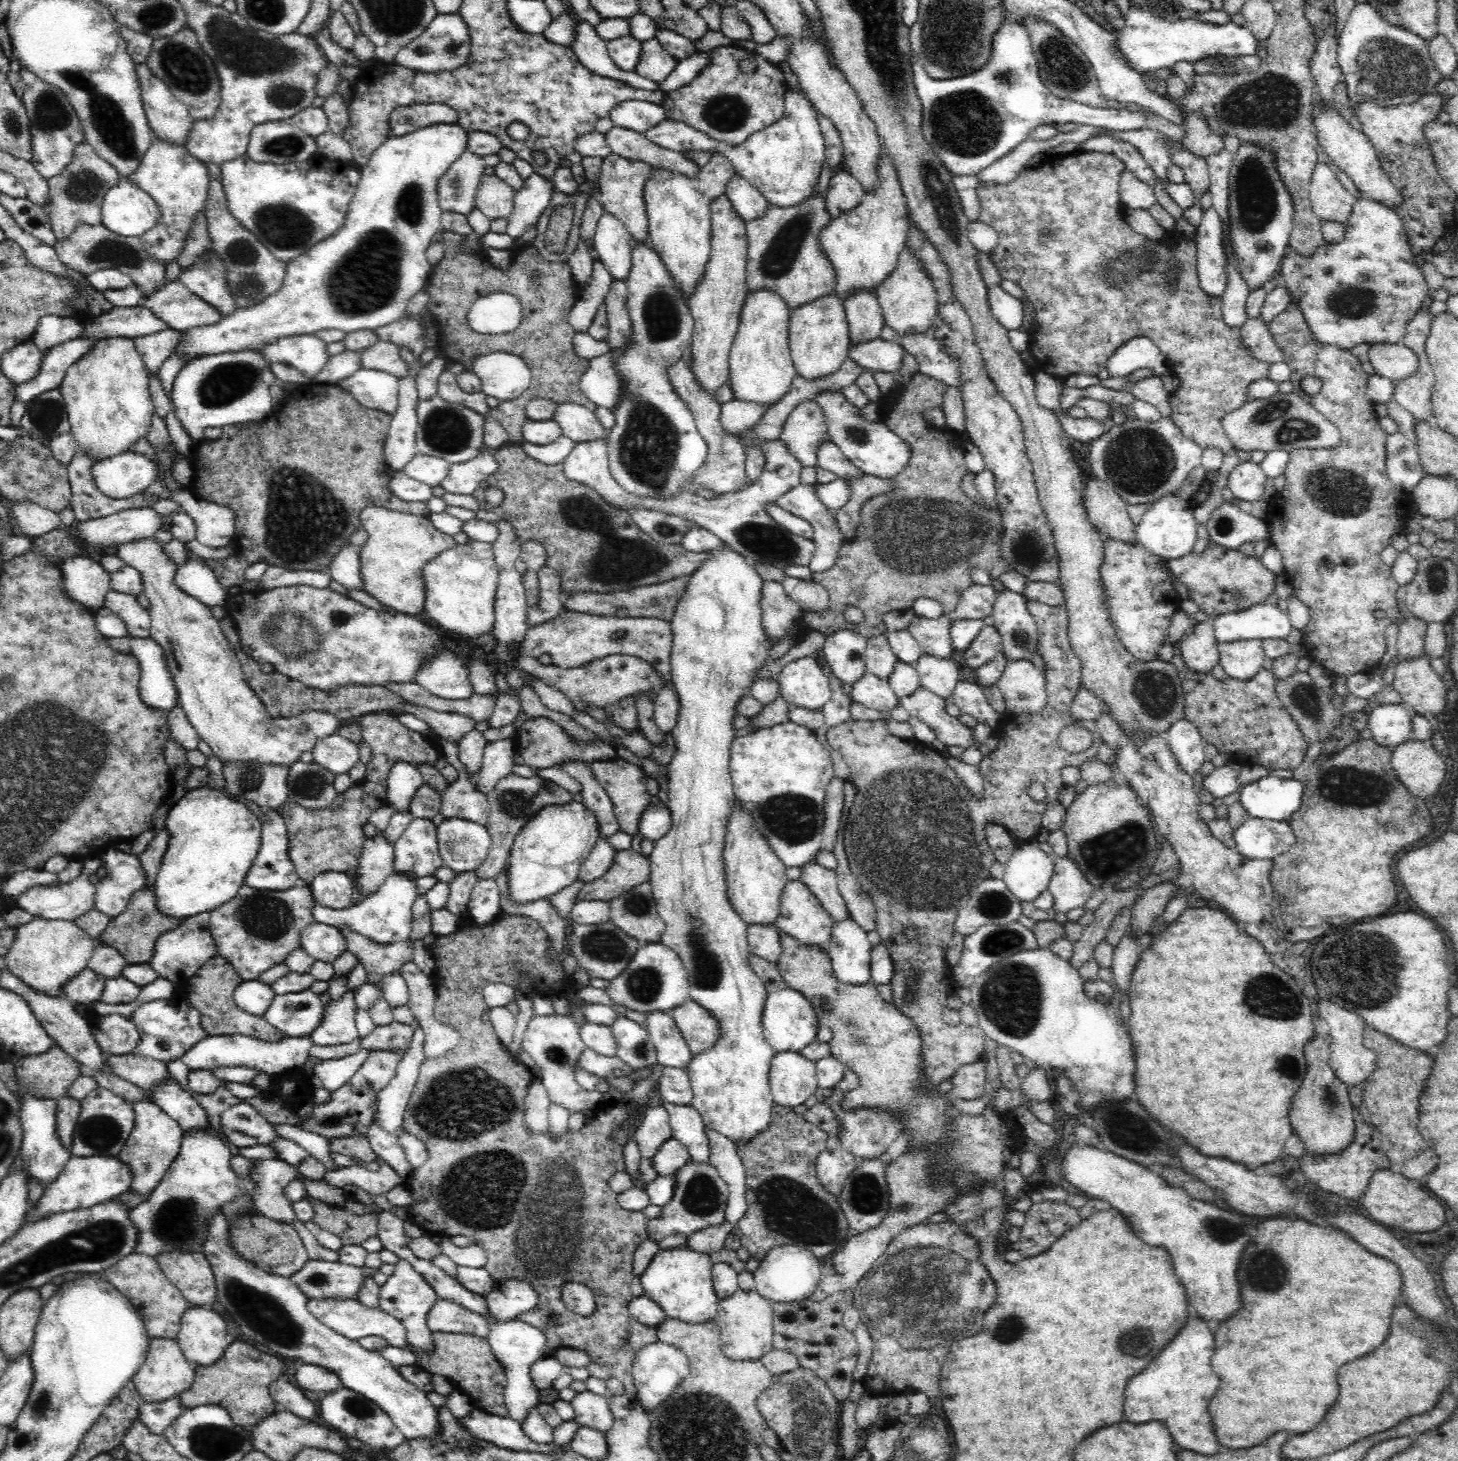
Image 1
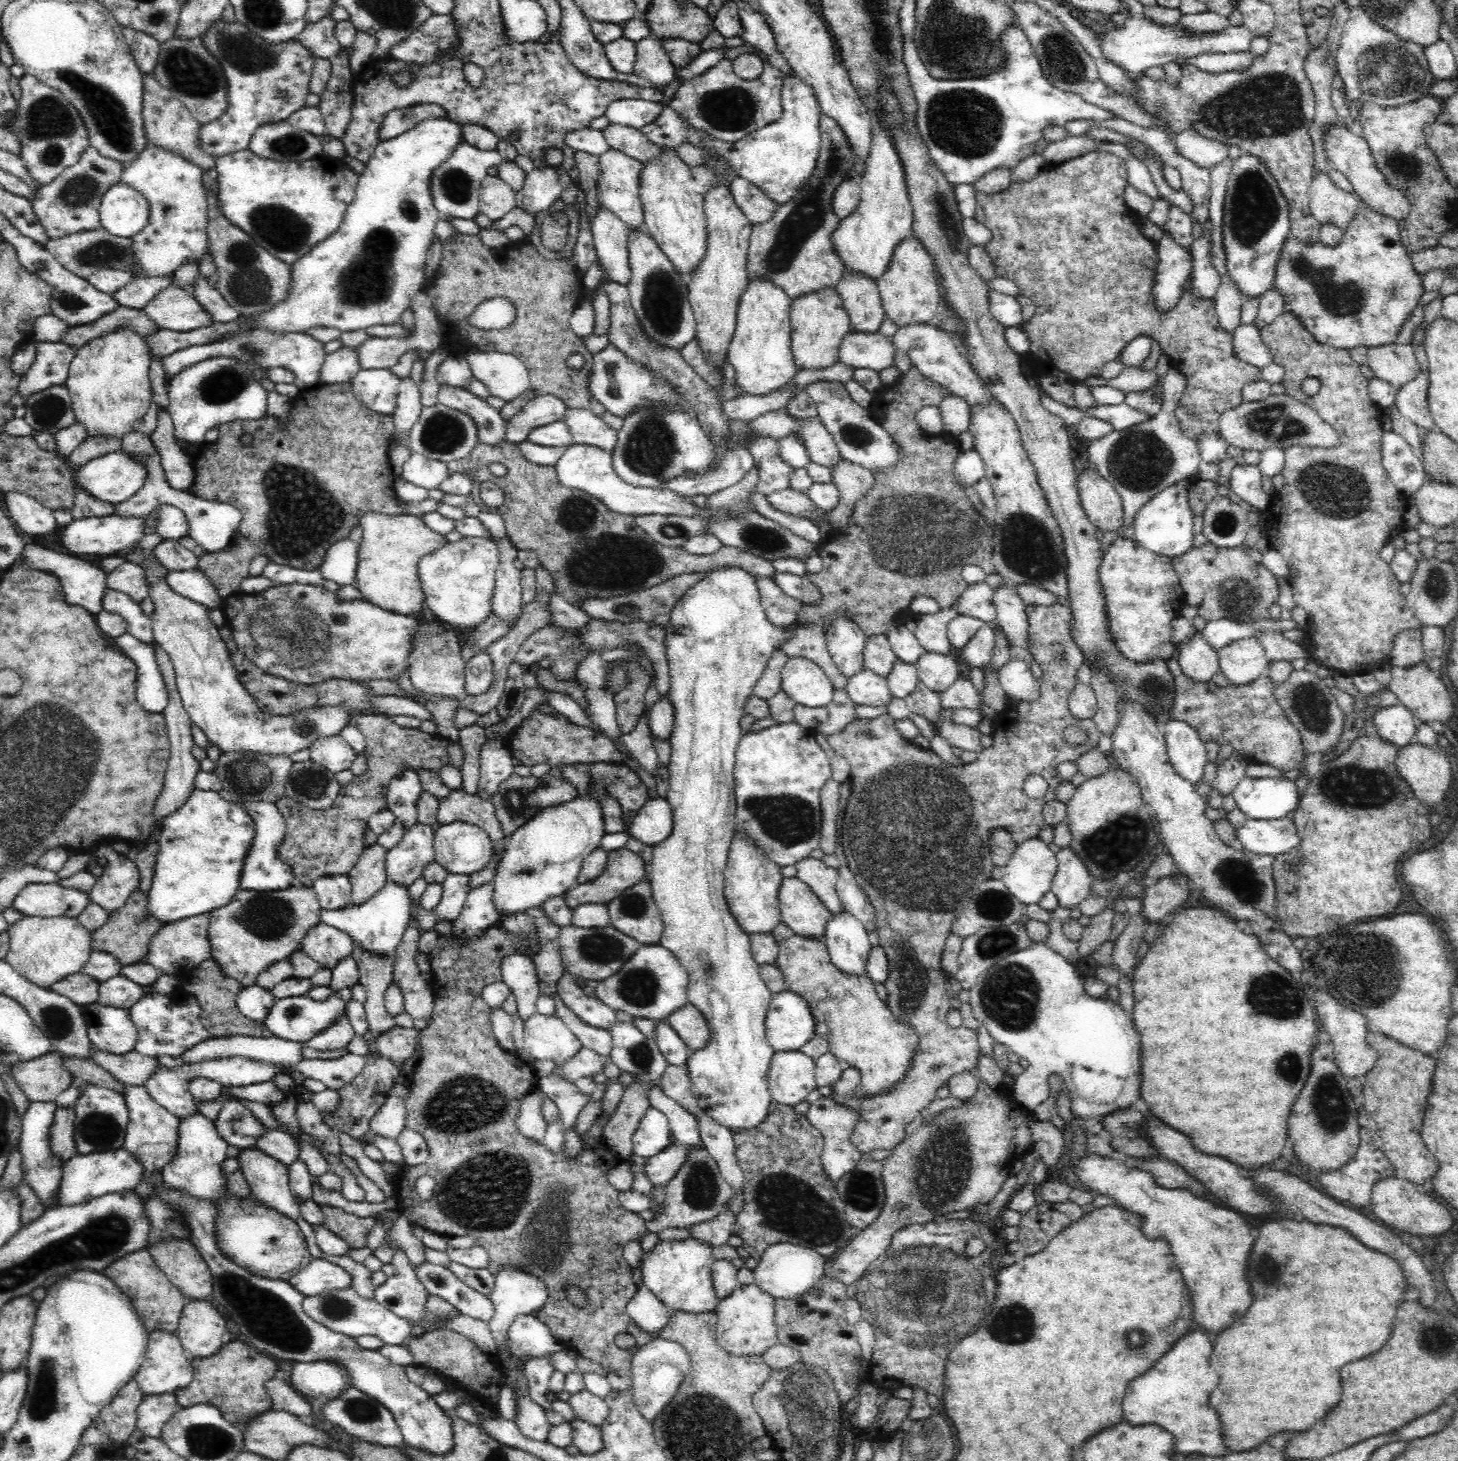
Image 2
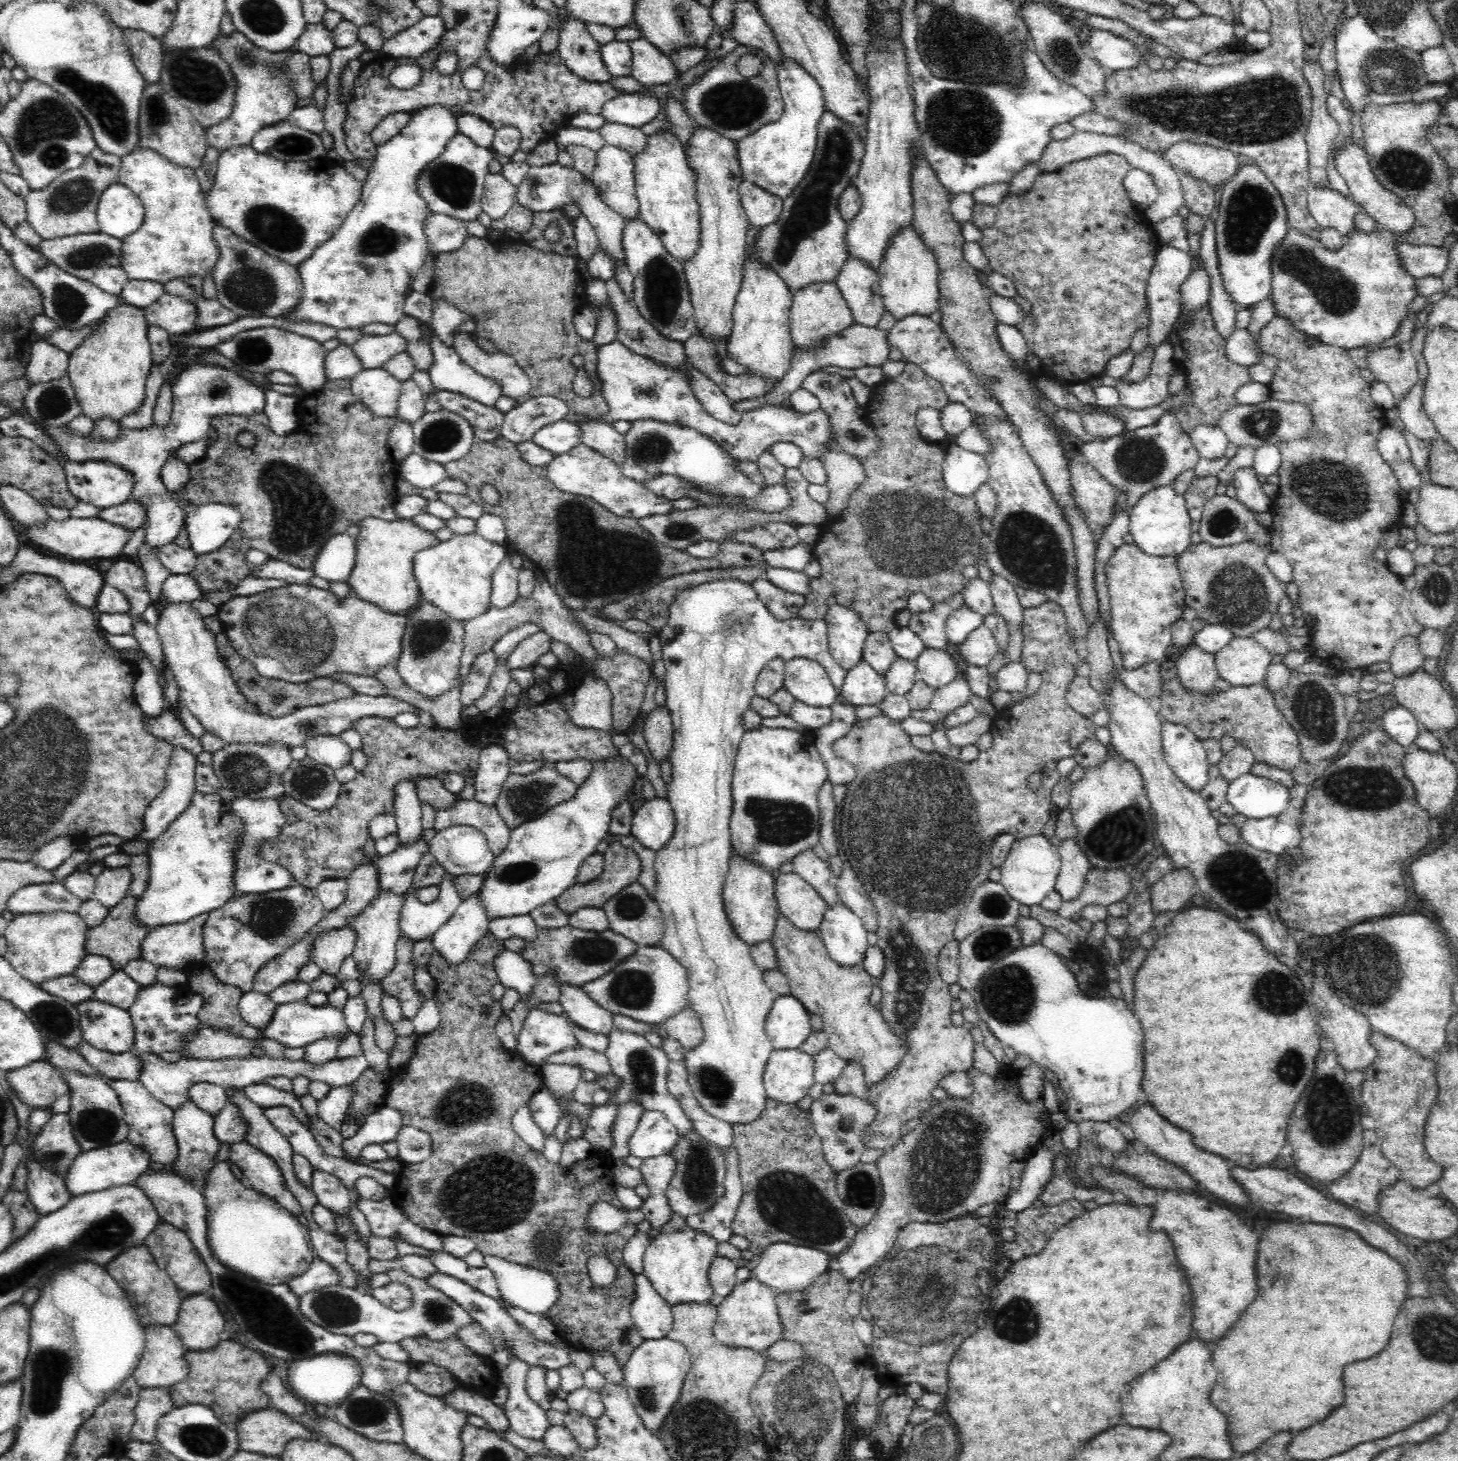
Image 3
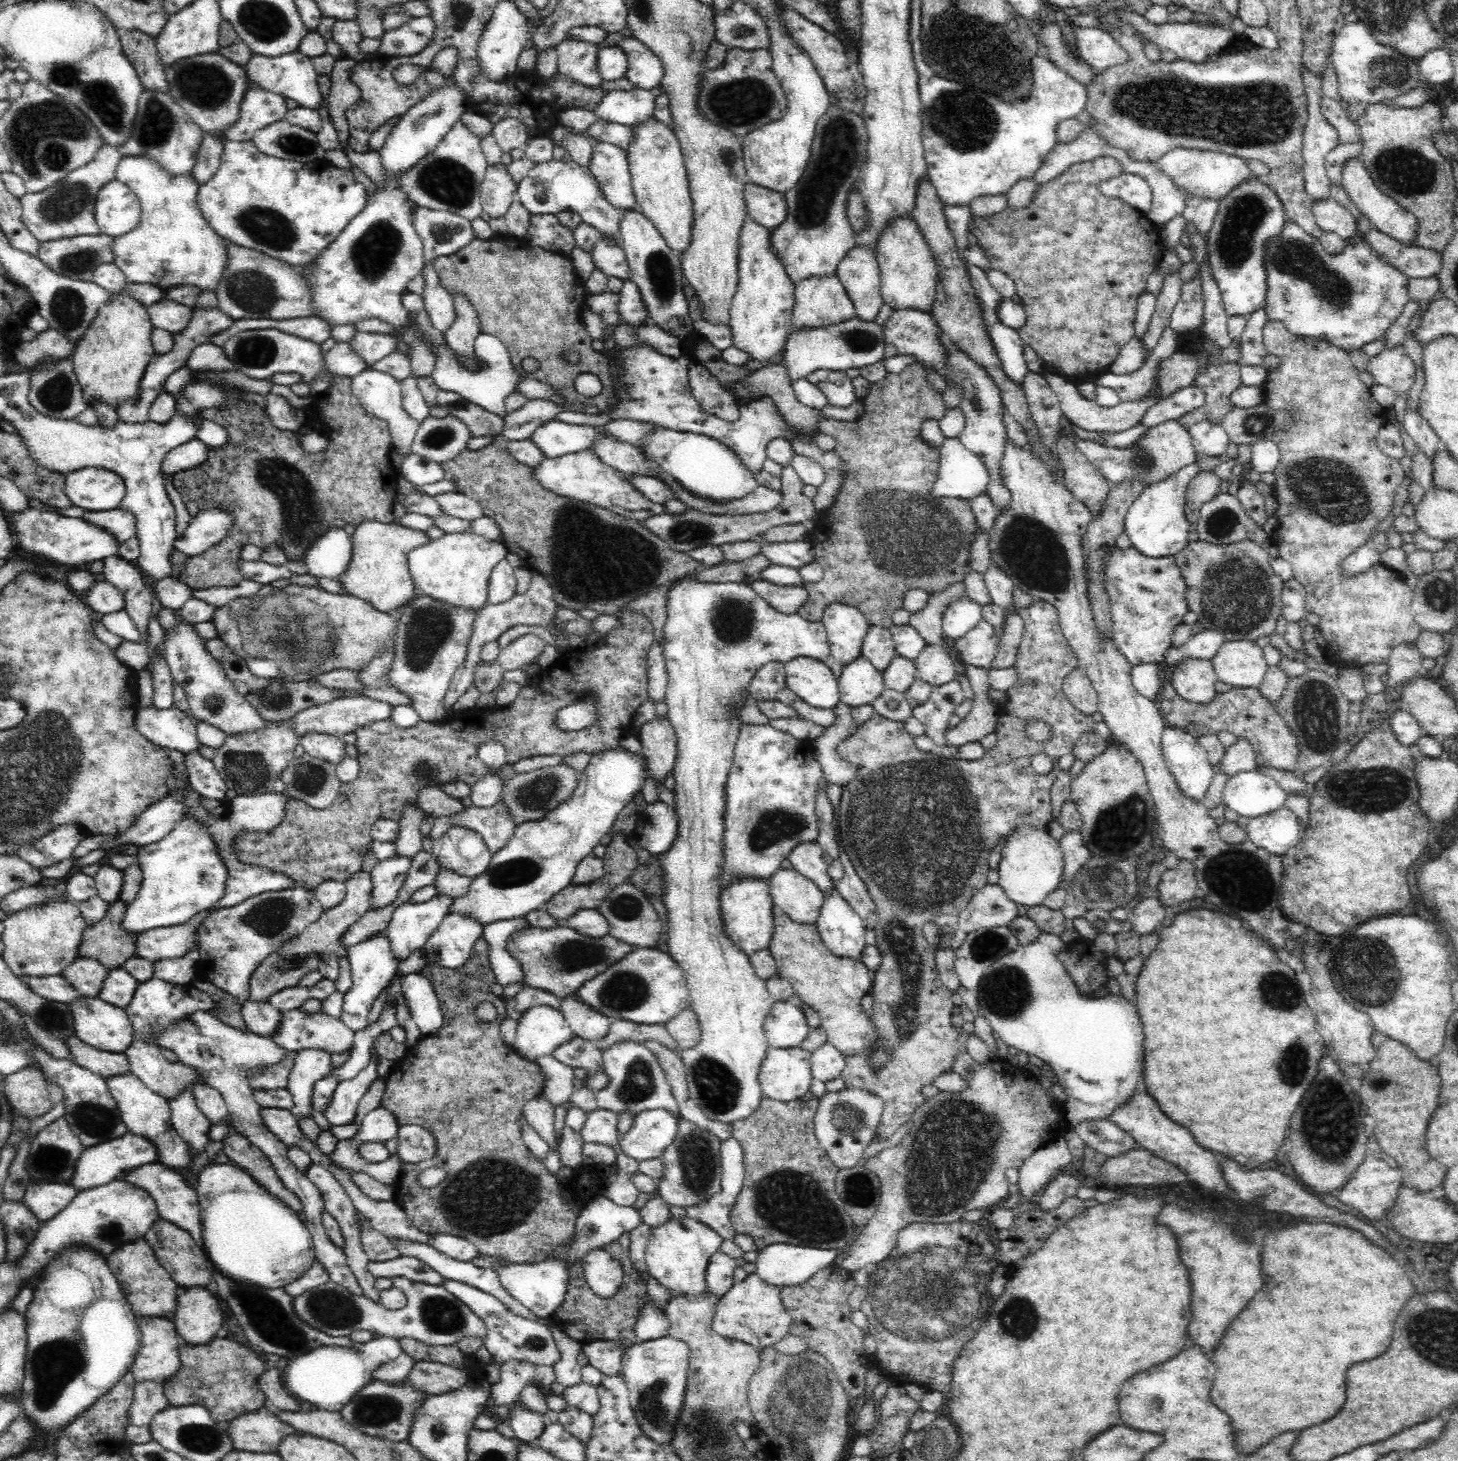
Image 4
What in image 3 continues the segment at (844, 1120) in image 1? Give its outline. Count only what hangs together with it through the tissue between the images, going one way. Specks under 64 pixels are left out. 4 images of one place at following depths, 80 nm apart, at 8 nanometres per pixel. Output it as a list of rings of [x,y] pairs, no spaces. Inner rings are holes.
[[[1052,601],[1023,610],[1022,630],[1025,639],[1023,641],[1021,663],[1027,672],[1040,672],[1042,675],[1042,682],[1039,689],[1033,695],[1020,700],[1016,704],[1014,703],[1009,707],[1005,707],[994,716],[989,729],[993,737],[992,746],[987,750],[980,751],[974,761],[965,763],[960,761],[960,759],[951,759],[950,756],[944,758],[944,756],[938,754],[936,751],[926,753],[916,749],[910,742],[911,736],[906,734],[906,731],[900,726],[900,721],[892,720],[890,717],[884,716],[883,714],[866,720],[857,720],[856,724],[848,730],[848,734],[844,734],[842,738],[838,738],[838,740],[832,742],[833,751],[840,758],[844,758],[844,760],[852,764],[856,771],[854,781],[847,785],[848,794],[846,794],[844,804],[839,810],[838,833],[840,848],[845,853],[850,866],[852,866],[853,870],[857,873],[857,877],[860,879],[866,894],[872,899],[877,913],[877,929],[875,932],[877,934],[877,945],[883,950],[886,959],[885,970],[878,980],[879,986],[882,989],[882,1001],[878,1005],[879,1012],[881,1012],[881,1016],[883,1020],[885,1020],[885,1024],[891,1029],[891,1032],[893,1032],[895,1036],[906,1036],[905,1040],[907,1040],[907,1044],[909,1044],[909,1049],[906,1050],[906,1056],[904,1056],[902,1062],[899,1062],[897,1069],[894,1069],[885,1079],[882,1079],[875,1085],[866,1085],[864,1070],[862,1070],[860,1063],[857,1062],[847,1063],[847,1066],[834,1082],[833,1092],[837,1095],[850,1094],[854,1097],[862,1098],[862,1101],[870,1102],[870,1105],[874,1105],[874,1109],[876,1109],[876,1116],[872,1118],[870,1125],[866,1126],[865,1130],[862,1130],[862,1143],[864,1143],[865,1148],[883,1148],[885,1150],[890,1150],[892,1147],[895,1147],[901,1142],[902,1134],[900,1133],[900,1128],[902,1128],[908,1120],[918,1118],[918,1115],[922,1114],[927,1106],[930,1106],[932,1099],[934,1099],[933,1090],[940,1087],[940,1081],[953,1072],[968,1072],[973,1066],[973,1052],[976,1042],[974,1042],[972,1034],[966,1027],[954,1026],[954,1023],[951,1021],[950,1016],[953,1011],[950,1004],[952,1004],[953,997],[950,995],[950,992],[948,992],[949,984],[946,984],[946,982],[942,980],[940,971],[938,970],[938,955],[940,950],[942,950],[950,940],[954,940],[953,932],[956,924],[955,920],[968,904],[970,898],[972,898],[976,888],[989,879],[990,870],[993,868],[993,864],[991,863],[991,847],[998,834],[1010,833],[1014,836],[1016,841],[1018,839],[1028,838],[1030,835],[1041,834],[1044,824],[1046,824],[1050,818],[1049,808],[1053,804],[1053,788],[1061,778],[1057,771],[1058,761],[1061,761],[1063,758],[1073,757],[1078,747],[1085,740],[1096,739],[1095,731],[1097,730],[1097,726],[1091,719],[1076,713],[1065,699],[1067,688],[1071,680],[1076,676],[1076,670],[1081,664],[1080,657],[1078,653],[1076,653],[1074,641],[1070,638],[1066,624],[1067,621],[1065,620],[1065,614],[1063,614],[1061,606]],[[1038,772],[1042,775],[1042,788],[1040,788],[1038,792],[1032,792],[1032,790],[1028,790],[1026,782],[1032,773]]]

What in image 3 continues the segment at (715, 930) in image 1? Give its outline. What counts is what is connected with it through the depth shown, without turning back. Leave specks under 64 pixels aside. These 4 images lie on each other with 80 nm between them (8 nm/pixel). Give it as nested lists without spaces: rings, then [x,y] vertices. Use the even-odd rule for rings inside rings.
[[[719,579],[718,581],[706,582],[700,586],[688,587],[676,594],[673,598],[673,603],[670,605],[669,618],[666,626],[661,628],[658,637],[661,646],[661,658],[665,665],[665,689],[666,699],[665,705],[670,711],[673,720],[673,736],[672,746],[670,748],[669,759],[671,762],[671,779],[667,785],[667,800],[670,802],[673,809],[675,819],[675,830],[671,840],[668,840],[661,850],[656,851],[654,862],[654,877],[656,877],[656,888],[652,898],[659,906],[663,915],[665,931],[659,942],[659,946],[666,949],[674,958],[681,963],[686,969],[687,977],[689,978],[689,991],[687,1004],[690,1005],[701,1018],[703,1026],[703,1040],[692,1050],[686,1051],[685,1066],[689,1074],[689,1083],[696,1097],[696,1100],[701,1104],[701,1107],[710,1116],[716,1117],[722,1121],[732,1123],[749,1123],[754,1122],[762,1111],[765,1109],[767,1092],[763,1081],[763,1074],[772,1054],[772,1045],[765,1033],[765,1022],[770,1012],[772,1002],[776,995],[766,986],[762,971],[751,957],[751,946],[746,944],[735,934],[730,921],[726,915],[726,908],[723,901],[723,888],[726,872],[728,872],[728,864],[731,862],[733,854],[730,822],[732,814],[734,814],[734,797],[732,797],[732,778],[735,767],[735,758],[739,742],[745,733],[742,727],[743,715],[749,709],[751,698],[755,695],[755,682],[760,674],[760,671],[772,660],[772,658],[783,658],[789,661],[793,658],[807,658],[815,660],[822,665],[822,668],[828,674],[830,682],[832,682],[837,692],[841,692],[843,682],[845,681],[846,671],[834,660],[834,657],[829,651],[827,622],[815,620],[802,620],[798,617],[793,622],[780,622],[774,619],[774,615],[770,613],[767,606],[758,598],[753,586],[750,583],[742,582],[740,579]]]

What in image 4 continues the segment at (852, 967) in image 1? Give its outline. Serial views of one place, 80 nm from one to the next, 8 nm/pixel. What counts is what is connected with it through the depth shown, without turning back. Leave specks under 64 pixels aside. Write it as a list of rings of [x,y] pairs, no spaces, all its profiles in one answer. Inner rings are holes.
[[[835,888],[825,894],[821,909],[816,927],[825,947],[838,958],[861,960],[866,946],[861,917]]]

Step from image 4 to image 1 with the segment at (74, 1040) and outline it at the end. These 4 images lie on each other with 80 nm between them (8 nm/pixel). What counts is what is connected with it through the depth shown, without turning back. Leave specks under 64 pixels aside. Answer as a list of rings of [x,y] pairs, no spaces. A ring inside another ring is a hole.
[[[136,1052],[107,1057],[107,1060],[112,1073],[144,1090],[152,1091],[158,1083],[166,1081],[166,1078],[171,1078],[166,1063],[137,1055]]]

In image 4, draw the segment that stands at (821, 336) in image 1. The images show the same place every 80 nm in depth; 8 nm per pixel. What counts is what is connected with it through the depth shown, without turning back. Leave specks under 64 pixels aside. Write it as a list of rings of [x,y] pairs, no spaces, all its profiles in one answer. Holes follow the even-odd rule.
[[[837,275],[811,276],[795,284],[795,304],[792,310],[792,329],[838,326],[854,318],[855,309]]]

